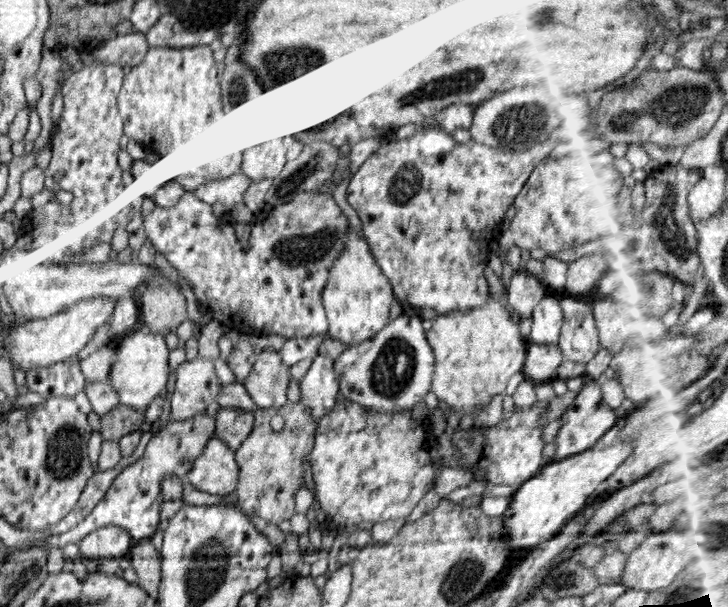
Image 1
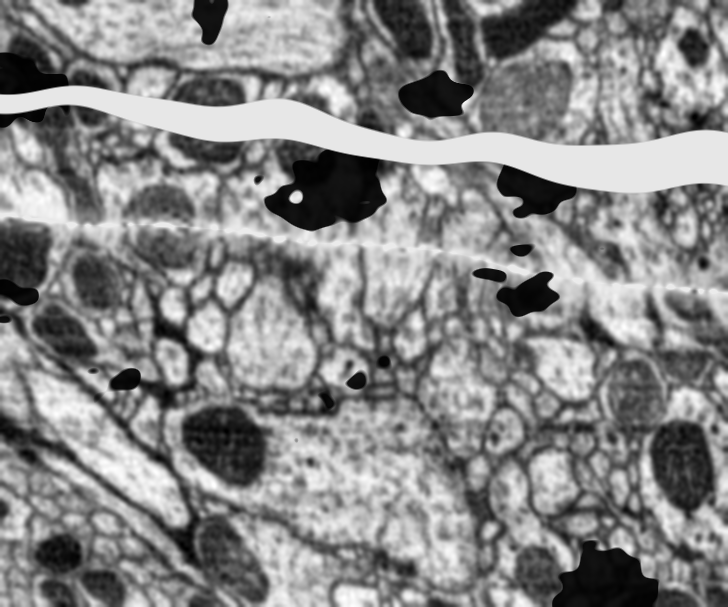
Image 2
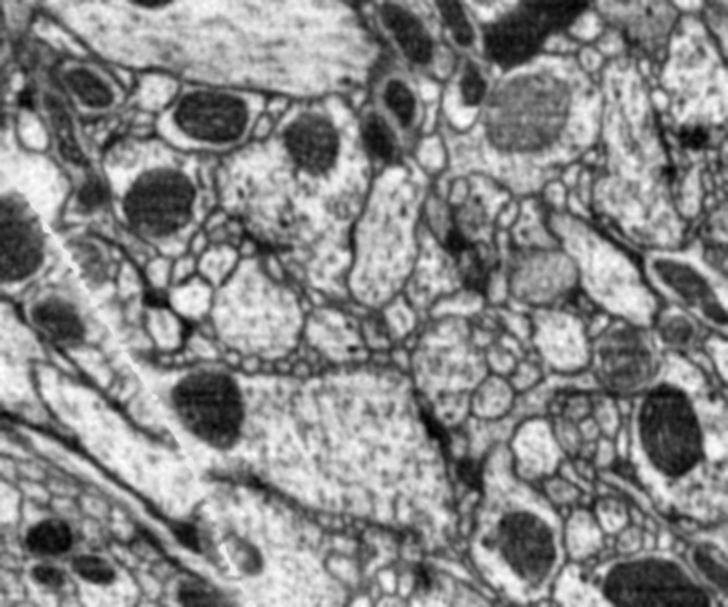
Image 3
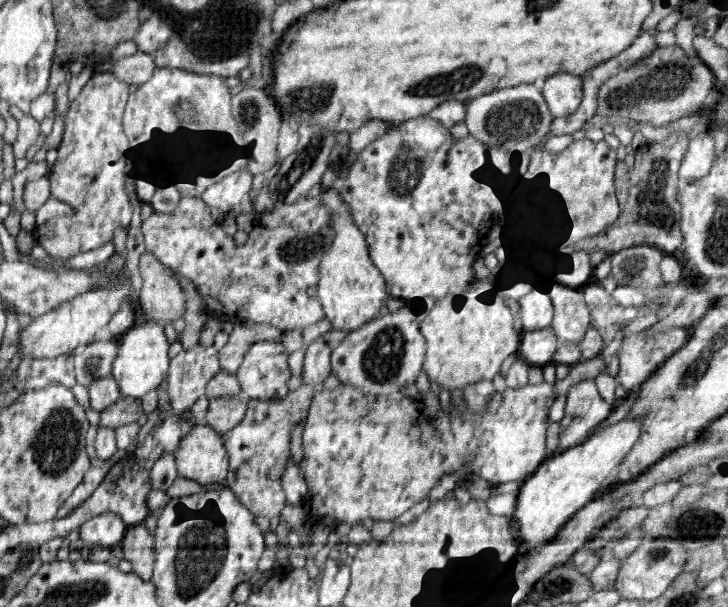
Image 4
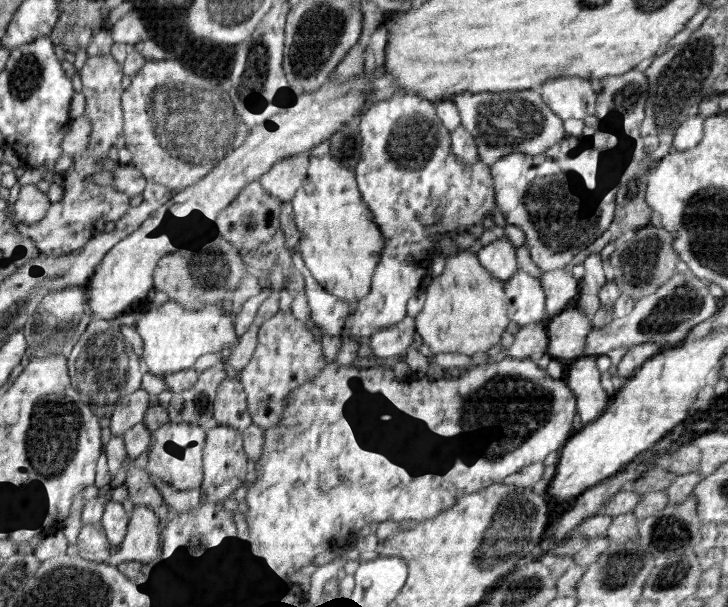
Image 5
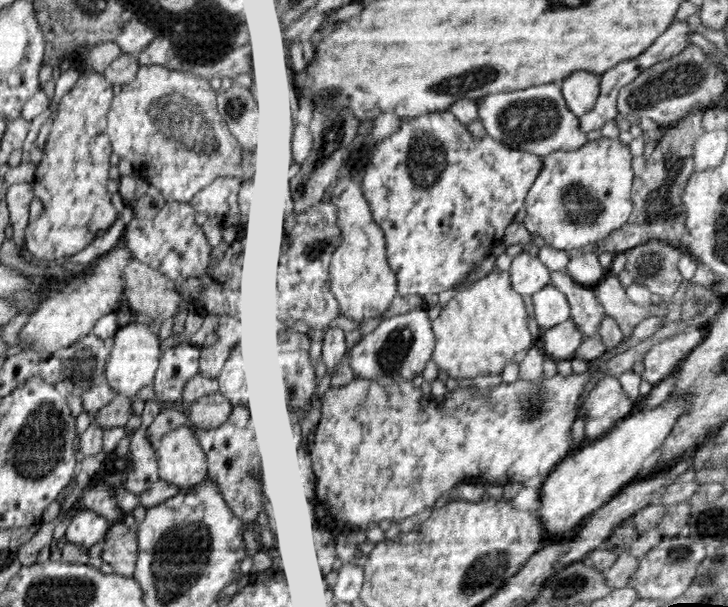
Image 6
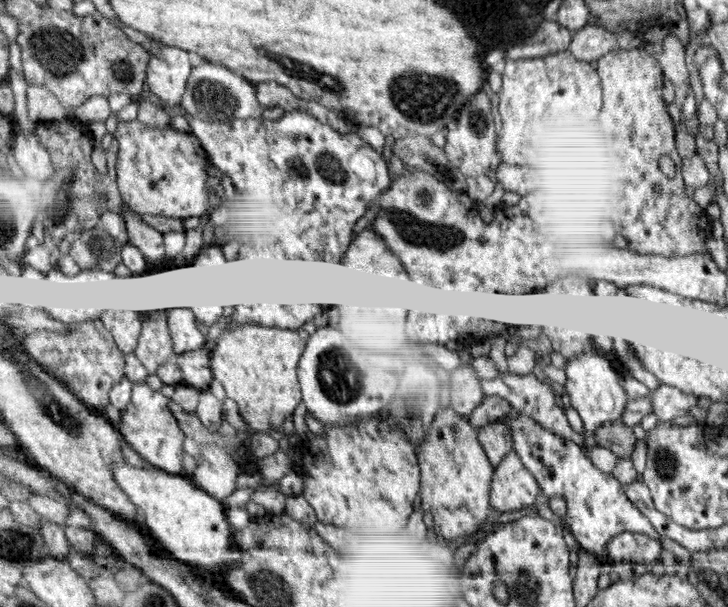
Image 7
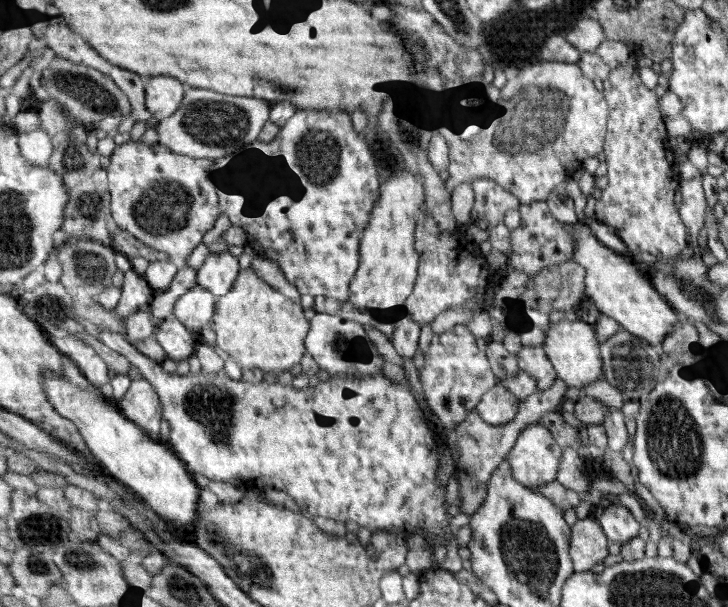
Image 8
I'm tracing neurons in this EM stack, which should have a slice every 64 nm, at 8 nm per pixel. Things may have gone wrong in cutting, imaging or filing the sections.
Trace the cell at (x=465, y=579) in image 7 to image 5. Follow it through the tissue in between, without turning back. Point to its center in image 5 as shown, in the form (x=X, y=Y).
(x=200, y=546)

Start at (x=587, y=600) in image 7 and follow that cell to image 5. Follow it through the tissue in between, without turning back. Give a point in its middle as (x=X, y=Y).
(x=139, y=544)

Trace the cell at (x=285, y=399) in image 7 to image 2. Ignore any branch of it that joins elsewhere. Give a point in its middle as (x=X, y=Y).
(x=270, y=345)

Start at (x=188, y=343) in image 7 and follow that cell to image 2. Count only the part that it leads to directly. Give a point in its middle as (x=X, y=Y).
(x=208, y=330)

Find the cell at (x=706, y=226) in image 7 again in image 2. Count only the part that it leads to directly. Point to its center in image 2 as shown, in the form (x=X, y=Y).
(x=632, y=226)

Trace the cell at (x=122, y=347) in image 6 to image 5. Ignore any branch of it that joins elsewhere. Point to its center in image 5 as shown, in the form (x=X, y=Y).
(x=171, y=337)

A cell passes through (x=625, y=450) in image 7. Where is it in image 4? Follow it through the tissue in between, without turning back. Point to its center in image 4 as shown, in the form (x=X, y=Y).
(x=125, y=411)

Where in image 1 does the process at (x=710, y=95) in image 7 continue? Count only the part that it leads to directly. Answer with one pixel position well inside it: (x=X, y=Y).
(x=15, y=11)

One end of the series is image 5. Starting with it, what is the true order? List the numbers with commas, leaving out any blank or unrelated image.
5, 2, 3, 8, 6, 4, 1, 7

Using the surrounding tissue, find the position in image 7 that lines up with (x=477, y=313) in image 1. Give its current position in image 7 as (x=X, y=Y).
(x=255, y=323)

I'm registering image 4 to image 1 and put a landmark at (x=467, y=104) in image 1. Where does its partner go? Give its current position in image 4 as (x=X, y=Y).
(x=463, y=100)

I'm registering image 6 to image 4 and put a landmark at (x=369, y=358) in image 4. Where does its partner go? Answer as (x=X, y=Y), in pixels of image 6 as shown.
(x=380, y=356)

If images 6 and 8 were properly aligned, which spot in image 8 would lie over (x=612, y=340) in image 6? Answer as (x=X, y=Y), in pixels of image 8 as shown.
(x=135, y=343)

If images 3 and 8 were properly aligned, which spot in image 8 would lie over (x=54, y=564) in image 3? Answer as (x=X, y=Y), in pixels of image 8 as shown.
(x=50, y=557)

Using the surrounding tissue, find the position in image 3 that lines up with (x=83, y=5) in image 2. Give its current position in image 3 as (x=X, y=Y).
(x=87, y=6)

